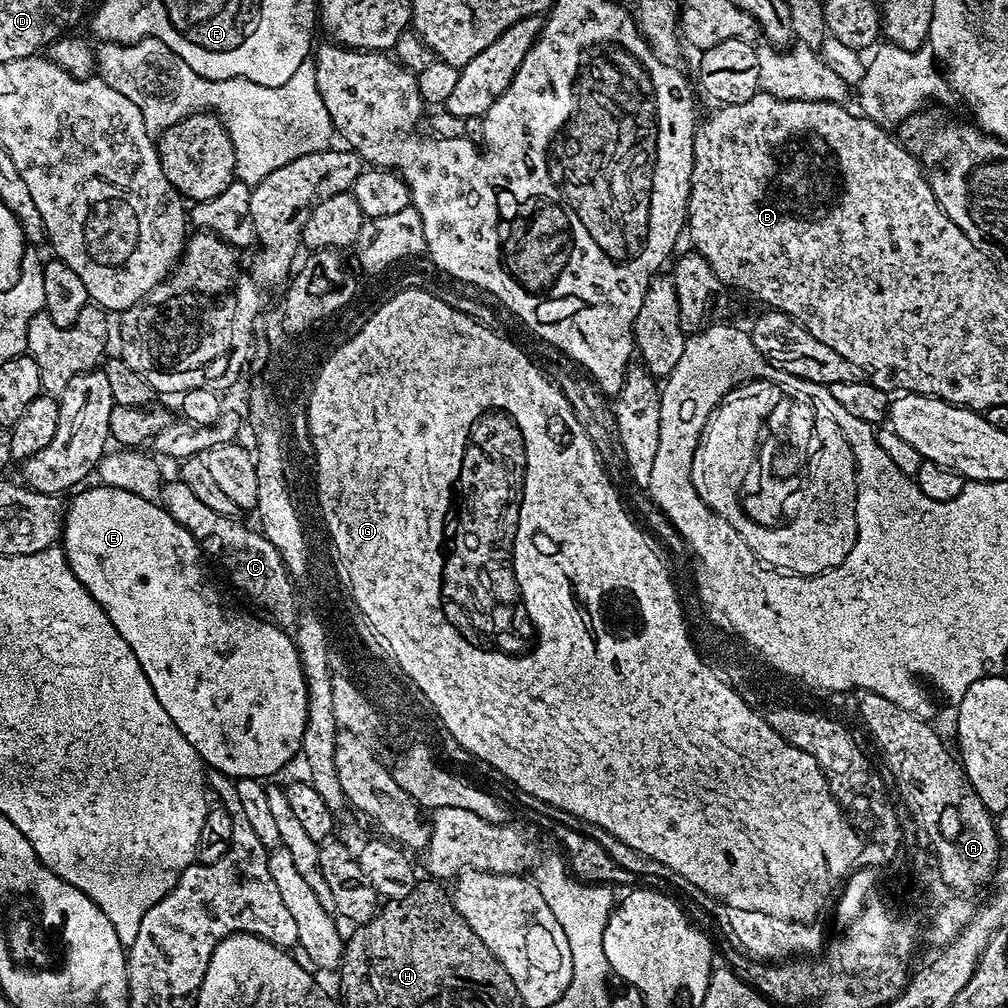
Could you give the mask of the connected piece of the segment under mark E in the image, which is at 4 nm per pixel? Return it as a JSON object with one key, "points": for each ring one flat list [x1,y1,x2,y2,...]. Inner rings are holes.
{"points":[[85,487,80,490,85,490,85,492,77,491,71,497,73,500,67,501,62,529,64,557,68,559,70,570,74,570,78,582,82,582,82,586,86,586,86,590,92,595,94,602,98,602,98,606,102,606,102,610,110,618,110,622,114,622,118,634,122,634,122,638,126,638,130,650,134,650,134,658,138,658,138,666,142,666,158,702,162,702,162,710,166,710,169,724,175,726,176,731,182,734,182,738,192,744,193,753,199,756,201,761,213,772,221,772,233,778,241,776,265,778,264,776,274,775,279,768,287,769,293,758,296,757,296,751,300,748,306,726,306,710,308,709,304,667,296,649,295,639,291,635,287,636,276,625,279,623,273,622,271,619,259,620,258,617,251,616,248,612,240,613,235,612,232,608,227,608,223,598,220,597,219,590,211,588,204,581,204,568,200,565,202,549,198,541,192,537,190,530,181,526,155,499,147,500,124,489,97,487]]}

